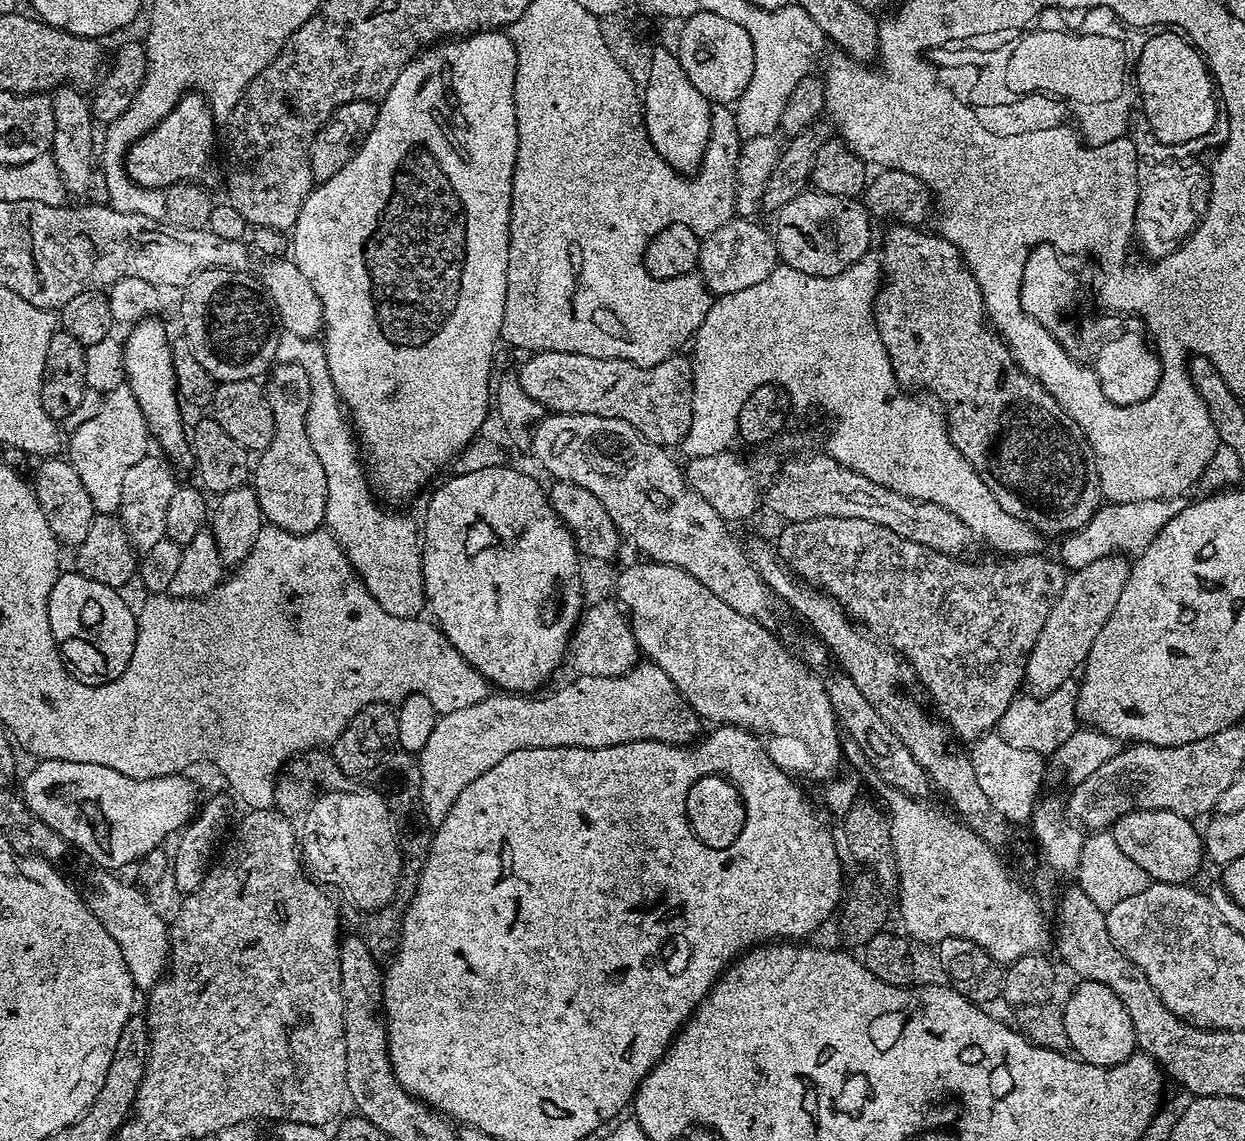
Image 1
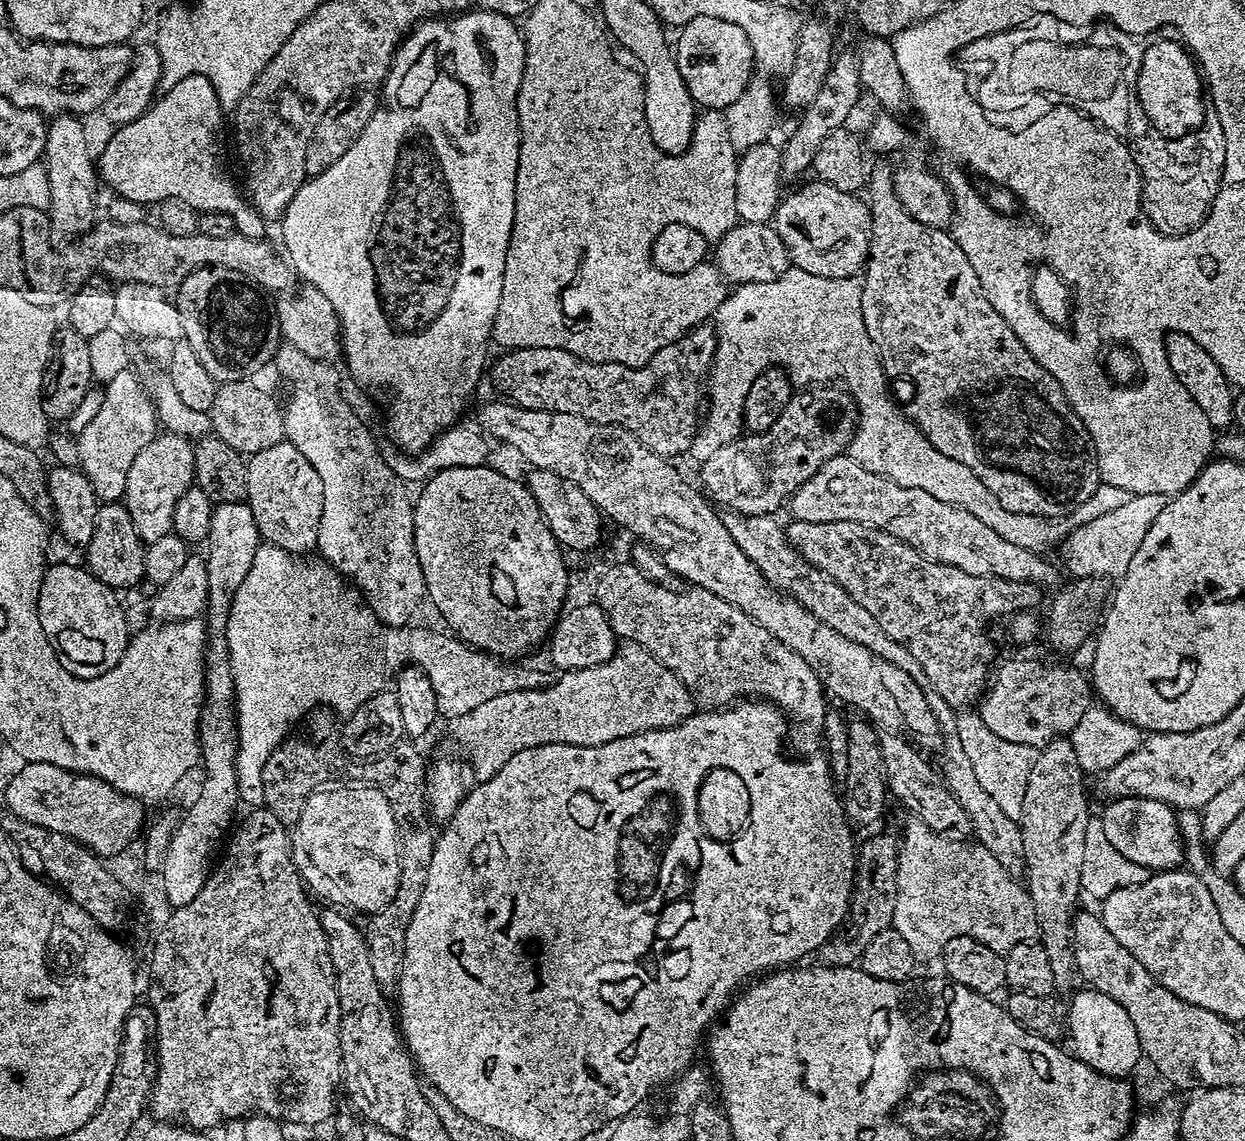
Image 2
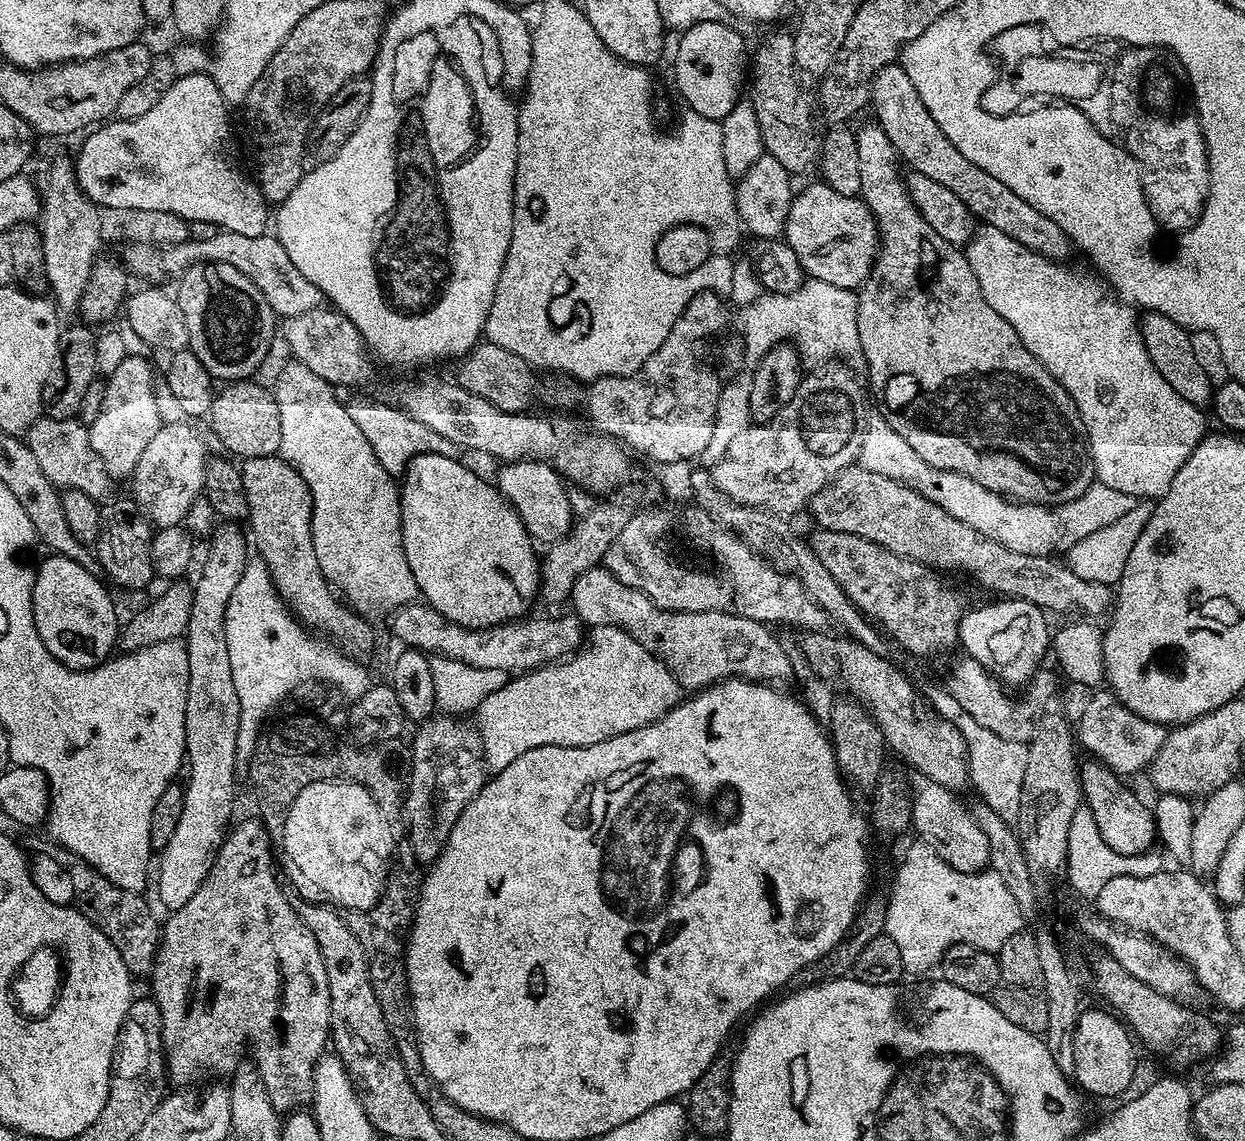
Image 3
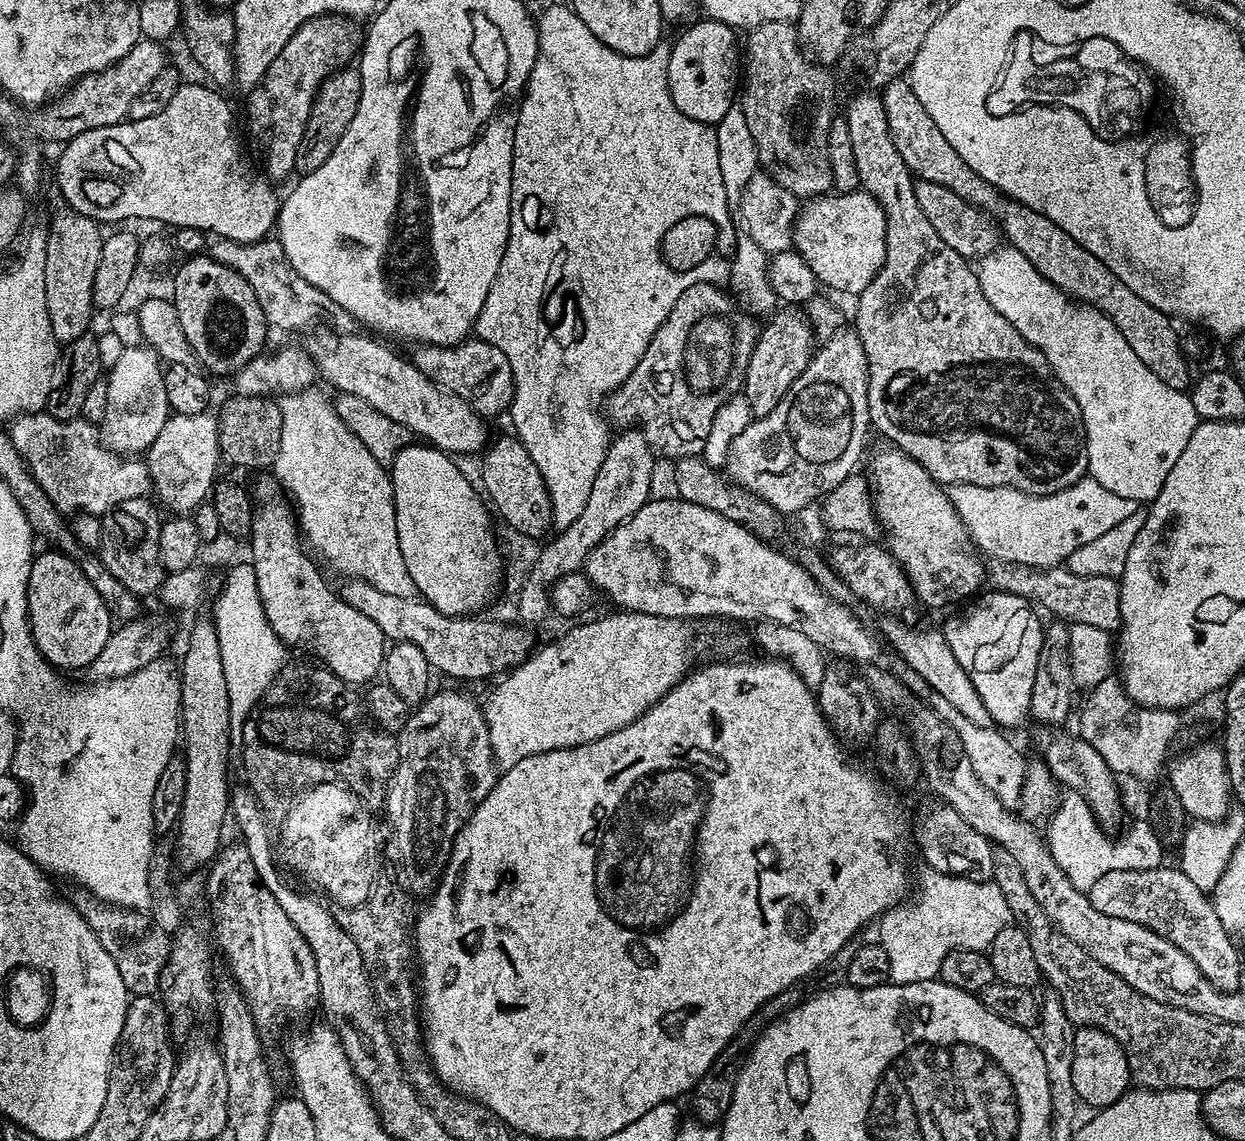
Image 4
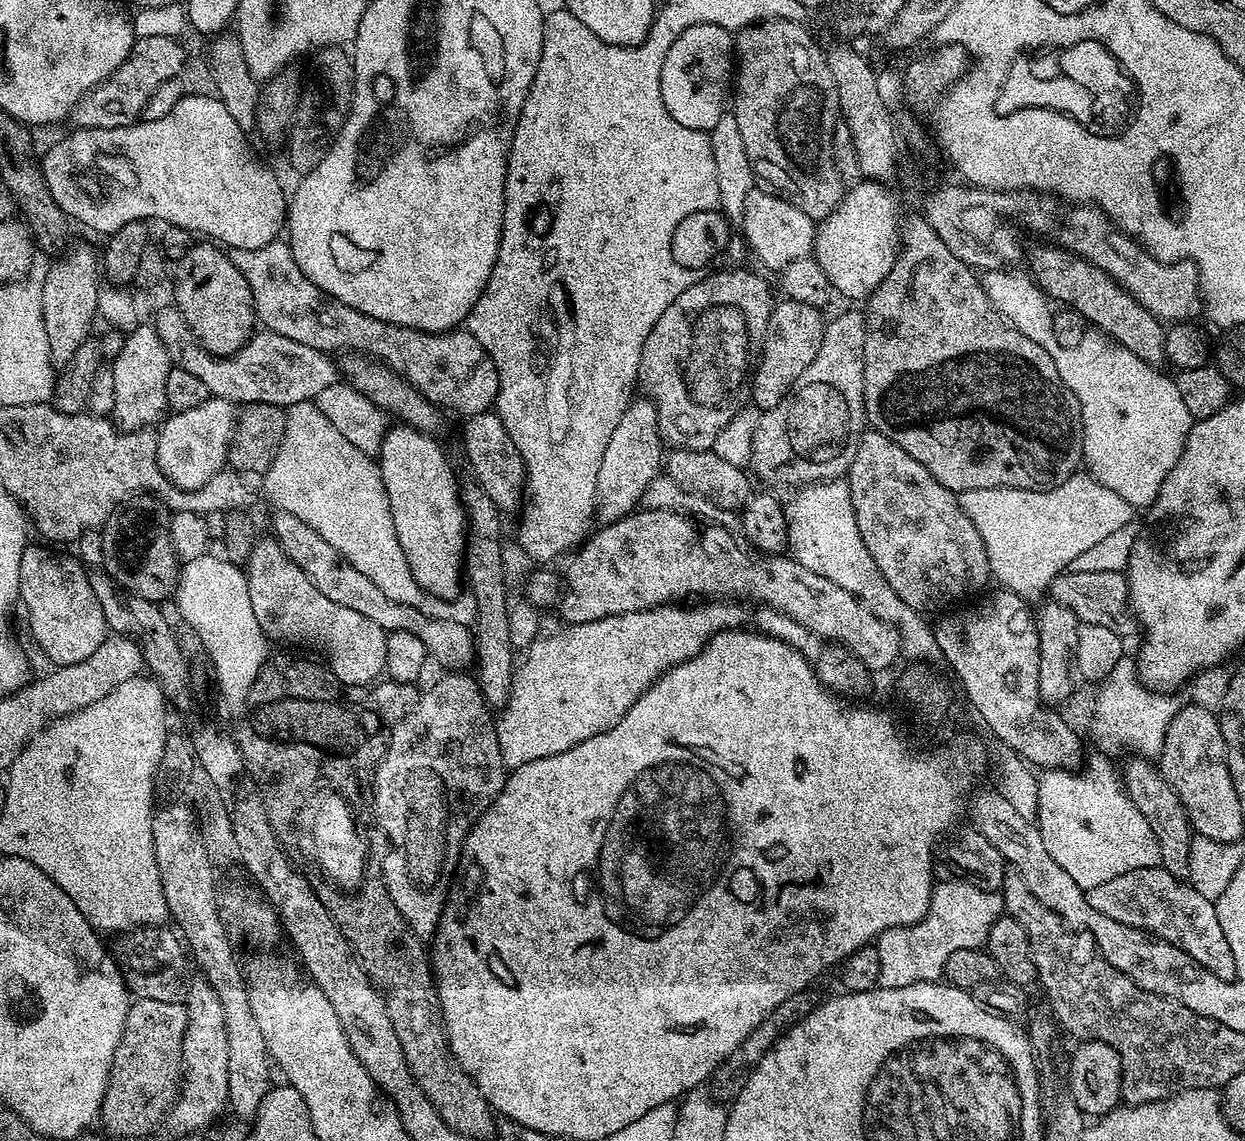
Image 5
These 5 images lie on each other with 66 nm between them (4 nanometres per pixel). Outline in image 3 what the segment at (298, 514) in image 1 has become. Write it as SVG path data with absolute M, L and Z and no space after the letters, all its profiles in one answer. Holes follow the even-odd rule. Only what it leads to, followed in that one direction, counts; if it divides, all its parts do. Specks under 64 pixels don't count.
M279 455L245 460L240 469L246 491L247 523L252 532L251 536L249 530L250 540L253 549L258 550L259 559L267 566L278 596L287 602L303 625L322 628L331 634L331 639L340 640L341 645L365 651L369 647L369 626L334 598L333 587L318 566L313 549L313 496L308 483Z

